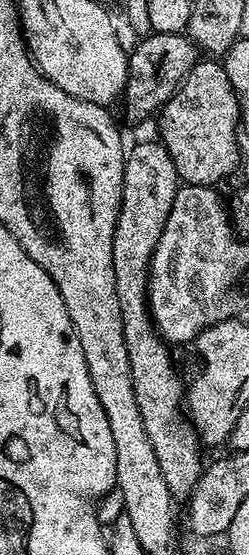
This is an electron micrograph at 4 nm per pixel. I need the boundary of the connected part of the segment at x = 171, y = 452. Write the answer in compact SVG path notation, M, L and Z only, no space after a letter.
M158 140L143 141L140 145L130 146L123 162L123 194L121 207L117 215L117 227L113 231L113 275L117 283L117 303L121 303L121 319L125 331L125 347L129 351L129 371L133 375L133 395L137 395L137 407L141 407L141 415L145 423L145 435L149 435L149 443L153 443L153 451L157 451L157 463L161 467L161 475L165 475L165 487L169 487L172 498L190 498L199 476L203 474L205 460L199 454L201 442L194 425L185 416L185 377L179 374L175 361L171 358L172 346L164 341L151 320L149 290L151 287L151 260L153 251L161 239L161 231L165 231L165 219L169 219L169 211L173 207L175 192L179 190L180 179L177 167L173 167L173 159L169 151Z

